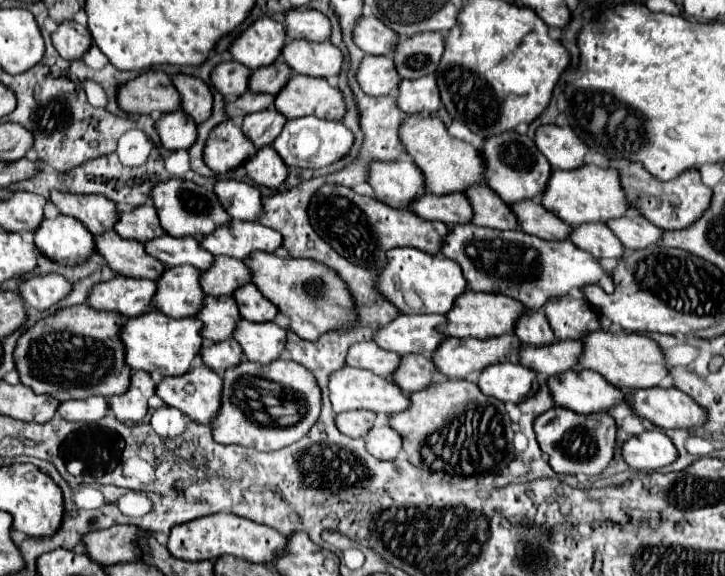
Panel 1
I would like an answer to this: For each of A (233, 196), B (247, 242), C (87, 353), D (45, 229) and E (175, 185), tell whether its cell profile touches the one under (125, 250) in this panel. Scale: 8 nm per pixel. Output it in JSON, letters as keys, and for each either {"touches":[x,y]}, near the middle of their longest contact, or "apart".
{"A":"apart","B":"apart","C":"apart","D":{"touches":[94,244]},"E":"apart"}

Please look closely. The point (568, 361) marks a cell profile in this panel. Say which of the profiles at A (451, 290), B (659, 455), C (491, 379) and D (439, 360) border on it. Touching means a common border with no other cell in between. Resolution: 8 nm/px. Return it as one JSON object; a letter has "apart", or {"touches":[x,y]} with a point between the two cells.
{"A":"apart","B":"apart","C":{"touches":[531,370]},"D":{"touches":[518,353]}}

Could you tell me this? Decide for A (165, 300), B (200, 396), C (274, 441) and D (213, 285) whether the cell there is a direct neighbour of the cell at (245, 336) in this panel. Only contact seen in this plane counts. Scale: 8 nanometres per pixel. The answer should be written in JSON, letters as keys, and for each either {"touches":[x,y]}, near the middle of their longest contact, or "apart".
{"A":"apart","B":"apart","C":{"touches":[261,362]},"D":"apart"}

